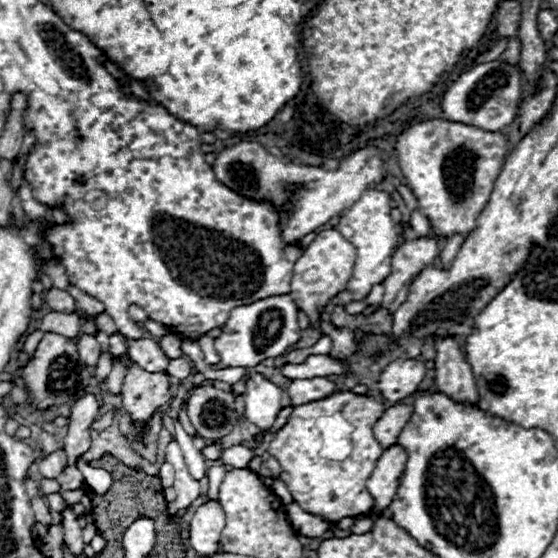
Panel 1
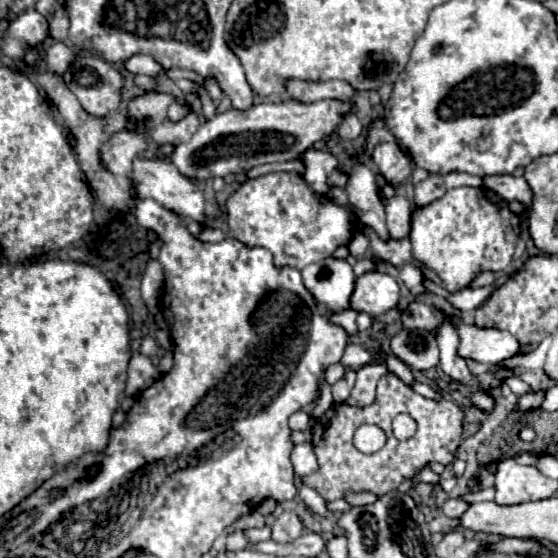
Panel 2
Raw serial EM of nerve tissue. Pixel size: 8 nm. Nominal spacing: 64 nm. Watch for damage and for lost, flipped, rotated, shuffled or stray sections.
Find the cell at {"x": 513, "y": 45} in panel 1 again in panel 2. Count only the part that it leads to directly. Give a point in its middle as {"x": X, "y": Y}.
{"x": 59, "y": 58}

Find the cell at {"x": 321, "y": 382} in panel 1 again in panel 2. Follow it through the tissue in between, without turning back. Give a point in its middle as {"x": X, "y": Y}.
{"x": 399, "y": 211}

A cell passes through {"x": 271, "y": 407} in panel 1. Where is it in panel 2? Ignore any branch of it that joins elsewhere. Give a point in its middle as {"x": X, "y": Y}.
{"x": 377, "y": 293}

